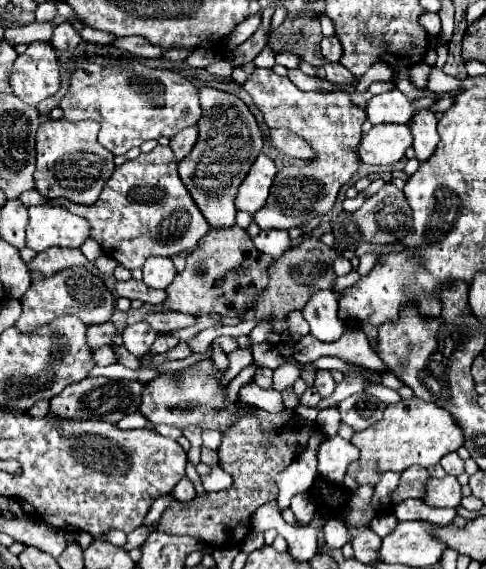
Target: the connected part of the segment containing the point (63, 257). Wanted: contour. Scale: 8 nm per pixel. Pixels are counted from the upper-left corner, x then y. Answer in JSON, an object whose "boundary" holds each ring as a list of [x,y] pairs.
{"boundary":[[[52,247],[42,253],[36,253],[36,257],[28,263],[30,269],[40,271],[42,275],[54,275],[74,265],[86,265],[84,253],[80,249],[60,249],[60,247]]]}

